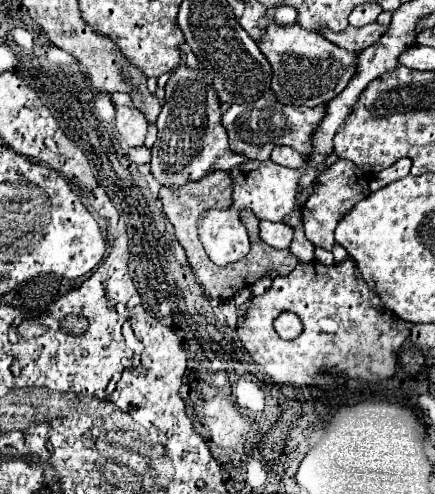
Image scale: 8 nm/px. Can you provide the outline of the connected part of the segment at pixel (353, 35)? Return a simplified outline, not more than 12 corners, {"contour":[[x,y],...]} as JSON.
{"contour":[[378,22],[320,34],[346,50],[366,50],[388,32]]}

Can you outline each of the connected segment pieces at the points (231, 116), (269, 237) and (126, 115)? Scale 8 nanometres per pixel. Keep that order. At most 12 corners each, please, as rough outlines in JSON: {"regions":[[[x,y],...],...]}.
{"regions":[[[260,98],[222,114],[230,150],[268,160],[274,146],[312,154],[326,114]],[[260,222],[260,238],[288,248],[294,230],[282,222]],[[126,106],[116,108],[122,148],[142,146],[148,122]]]}

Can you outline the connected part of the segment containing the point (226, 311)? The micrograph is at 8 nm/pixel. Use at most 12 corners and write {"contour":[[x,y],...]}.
{"contour":[[232,300],[220,304],[228,326],[236,328],[236,306]]}

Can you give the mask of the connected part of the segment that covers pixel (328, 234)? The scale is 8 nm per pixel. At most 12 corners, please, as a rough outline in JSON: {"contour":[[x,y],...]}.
{"contour":[[350,160],[318,176],[302,204],[306,238],[334,246],[336,224],[368,192]]}

